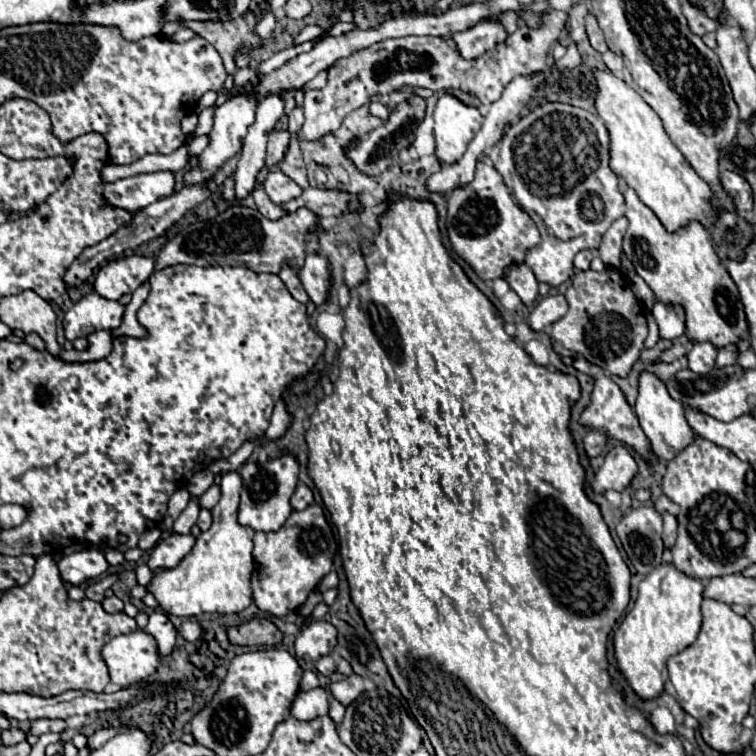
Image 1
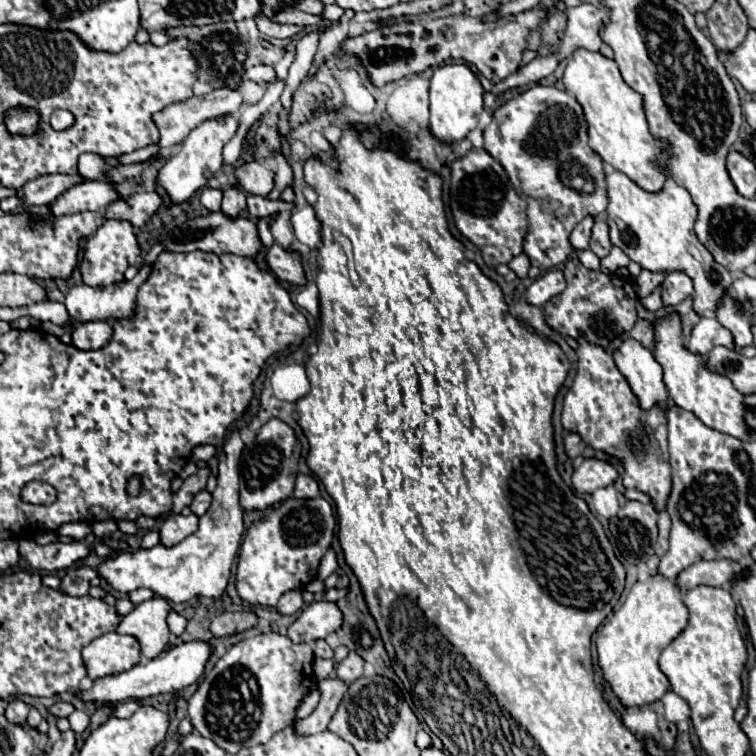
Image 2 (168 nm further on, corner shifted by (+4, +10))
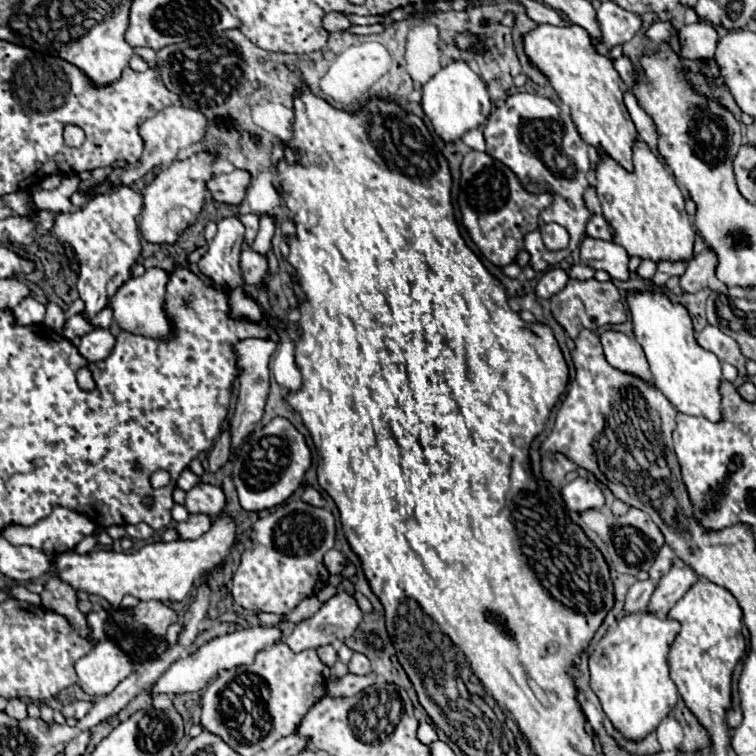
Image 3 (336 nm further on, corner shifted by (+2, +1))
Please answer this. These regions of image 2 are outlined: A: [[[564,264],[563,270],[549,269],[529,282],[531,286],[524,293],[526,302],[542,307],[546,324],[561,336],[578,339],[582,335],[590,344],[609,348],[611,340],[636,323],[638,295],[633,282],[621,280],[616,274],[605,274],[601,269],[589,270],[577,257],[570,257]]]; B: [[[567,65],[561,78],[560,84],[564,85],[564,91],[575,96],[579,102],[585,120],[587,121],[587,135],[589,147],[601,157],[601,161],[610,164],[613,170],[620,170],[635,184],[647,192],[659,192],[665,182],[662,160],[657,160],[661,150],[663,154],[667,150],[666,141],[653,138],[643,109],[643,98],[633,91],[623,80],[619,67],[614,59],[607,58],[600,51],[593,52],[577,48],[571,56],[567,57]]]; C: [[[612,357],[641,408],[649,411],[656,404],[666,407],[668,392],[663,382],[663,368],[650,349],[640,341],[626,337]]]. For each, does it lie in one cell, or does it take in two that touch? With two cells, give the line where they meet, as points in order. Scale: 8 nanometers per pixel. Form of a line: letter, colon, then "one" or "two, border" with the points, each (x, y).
A: two, border (562, 270), (565, 280), (564, 289), (550, 298), (542, 307)
B: one
C: one

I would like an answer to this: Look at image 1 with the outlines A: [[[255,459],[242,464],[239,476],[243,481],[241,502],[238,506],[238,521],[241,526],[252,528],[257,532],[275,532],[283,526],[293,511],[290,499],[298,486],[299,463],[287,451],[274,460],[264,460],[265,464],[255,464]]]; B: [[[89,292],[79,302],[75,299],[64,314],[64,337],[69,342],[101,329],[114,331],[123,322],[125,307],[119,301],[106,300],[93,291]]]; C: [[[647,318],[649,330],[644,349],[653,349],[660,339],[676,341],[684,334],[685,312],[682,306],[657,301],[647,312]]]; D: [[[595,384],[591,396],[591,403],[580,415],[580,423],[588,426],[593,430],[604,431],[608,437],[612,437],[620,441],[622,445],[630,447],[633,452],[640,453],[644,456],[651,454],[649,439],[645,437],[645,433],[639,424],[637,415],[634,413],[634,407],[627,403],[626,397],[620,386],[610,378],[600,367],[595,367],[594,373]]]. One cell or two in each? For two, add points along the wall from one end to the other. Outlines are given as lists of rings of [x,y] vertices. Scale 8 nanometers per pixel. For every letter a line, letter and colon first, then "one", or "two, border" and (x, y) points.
A: one
B: one
C: two, border (649, 313), (652, 315), (660, 338)
D: one

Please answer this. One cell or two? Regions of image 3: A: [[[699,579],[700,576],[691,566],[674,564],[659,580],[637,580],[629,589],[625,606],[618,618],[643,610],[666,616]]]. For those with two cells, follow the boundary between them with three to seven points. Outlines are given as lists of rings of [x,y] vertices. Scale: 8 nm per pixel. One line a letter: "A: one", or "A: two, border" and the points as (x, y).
A: two, border (658, 580), (651, 595), (646, 609)

